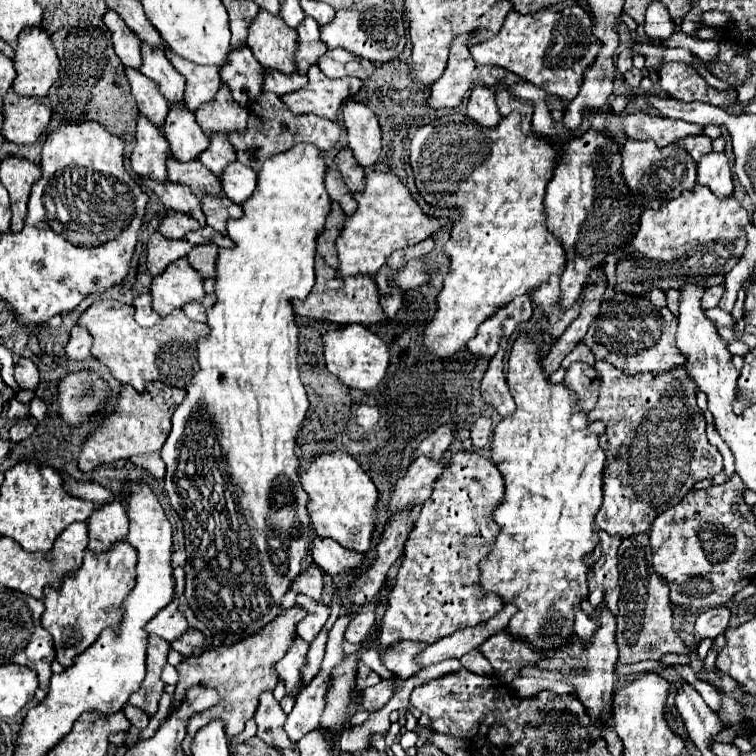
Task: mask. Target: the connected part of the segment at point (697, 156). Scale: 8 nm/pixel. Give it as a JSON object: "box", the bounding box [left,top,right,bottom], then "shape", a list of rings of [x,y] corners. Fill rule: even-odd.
{"box":[681,134,711,162],"shape":[[[699,134],[699,136],[687,136],[681,140],[681,144],[685,146],[685,150],[689,150],[689,154],[693,156],[695,162],[701,160],[701,156],[709,154],[711,152],[711,138],[705,136],[705,134]]]}

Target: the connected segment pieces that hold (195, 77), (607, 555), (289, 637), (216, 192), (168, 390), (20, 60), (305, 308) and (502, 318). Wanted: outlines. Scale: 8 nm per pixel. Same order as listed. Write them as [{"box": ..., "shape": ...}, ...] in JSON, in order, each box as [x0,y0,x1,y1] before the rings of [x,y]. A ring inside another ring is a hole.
[{"box":[165,50,221,112],"shape":[[[165,50],[167,58],[171,64],[181,72],[187,80],[187,90],[185,90],[185,100],[187,108],[191,112],[197,112],[203,104],[211,102],[215,94],[221,88],[221,78],[219,78],[219,68],[217,66],[199,66],[193,62],[187,62],[185,58],[173,54],[173,50]]]},{"box":[589,530,621,616],"shape":[[[595,530],[601,538],[601,558],[593,564],[589,576],[589,602],[597,608],[601,600],[617,616],[617,598],[619,598],[619,574],[617,574],[617,548],[621,544],[619,536],[609,536],[601,530]]]},{"box":[173,606,305,752],"shape":[[[301,606],[287,608],[273,622],[269,622],[269,626],[265,626],[265,630],[259,630],[257,634],[253,634],[253,638],[249,638],[245,642],[237,642],[237,646],[219,646],[219,648],[207,650],[207,652],[201,654],[201,658],[189,656],[189,658],[185,658],[177,666],[177,670],[179,670],[179,682],[177,682],[173,706],[177,706],[183,700],[185,690],[189,686],[199,684],[199,682],[203,686],[215,688],[221,694],[221,702],[219,704],[215,704],[211,710],[207,710],[207,712],[197,714],[197,716],[191,718],[189,728],[187,728],[187,736],[185,736],[185,742],[183,742],[183,750],[185,752],[189,750],[193,734],[199,728],[203,728],[205,724],[209,724],[213,718],[225,720],[225,732],[227,732],[227,736],[235,736],[235,734],[239,734],[245,728],[245,724],[257,712],[259,696],[263,692],[273,692],[275,690],[277,680],[279,680],[279,676],[275,672],[275,662],[281,660],[287,654],[287,650],[291,648],[291,644],[295,640],[293,630],[295,630],[295,626],[297,626],[297,622],[301,618],[305,618],[305,610]]]},{"box":[167,158,223,198],"shape":[[[169,158],[167,174],[169,174],[169,182],[189,186],[197,198],[221,196],[223,192],[221,180],[215,174],[211,174],[199,160],[183,164],[183,162],[177,162],[175,158]]]},{"box":[79,382,185,472],"shape":[[[153,382],[143,394],[137,392],[133,386],[123,386],[115,412],[103,420],[101,430],[93,432],[87,442],[83,444],[83,452],[79,456],[79,468],[83,472],[91,472],[101,464],[109,464],[121,458],[159,452],[171,432],[171,416],[175,406],[185,400],[183,388],[173,388],[167,384]]]},{"box":[13,28,59,96],"shape":[[[25,28],[15,48],[17,78],[13,90],[21,96],[47,96],[59,78],[59,58],[43,28]]]},{"box":[293,256,387,326],"shape":[[[321,256],[315,258],[315,274],[317,274],[317,282],[315,282],[311,294],[303,302],[293,300],[297,316],[327,320],[327,322],[333,322],[333,324],[339,324],[339,326],[349,326],[349,324],[355,324],[355,322],[365,324],[365,326],[387,324],[387,316],[379,306],[377,284],[369,274],[359,274],[359,276],[353,276],[353,278],[347,278],[345,286],[341,290],[329,290],[327,282],[337,278],[337,272],[331,266],[327,266]]]},{"box":[467,294,533,356],"shape":[[[523,294],[517,300],[501,306],[491,318],[487,318],[479,326],[477,336],[467,342],[467,348],[473,354],[493,356],[499,350],[501,340],[509,338],[517,330],[519,322],[529,320],[531,314],[533,314],[533,308],[531,308],[529,294]]]}]

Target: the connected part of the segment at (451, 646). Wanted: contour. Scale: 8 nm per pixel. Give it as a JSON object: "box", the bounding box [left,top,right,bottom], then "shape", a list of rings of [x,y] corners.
{"box":[417,604,517,666],"shape":[[[505,604],[501,614],[497,614],[497,618],[477,624],[475,628],[465,628],[465,630],[457,630],[451,636],[445,636],[437,642],[433,642],[421,656],[417,656],[417,662],[421,666],[429,666],[447,658],[461,658],[467,652],[479,648],[489,636],[497,634],[499,630],[505,630],[511,616],[517,614],[517,606],[515,604]]]}

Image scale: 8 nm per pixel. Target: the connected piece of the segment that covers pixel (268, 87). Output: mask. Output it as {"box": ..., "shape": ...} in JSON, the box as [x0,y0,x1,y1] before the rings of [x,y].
{"box":[263,70,307,96],"shape":[[[265,70],[263,92],[273,92],[277,96],[295,92],[307,84],[307,78],[301,74],[277,74],[277,70]]]}

